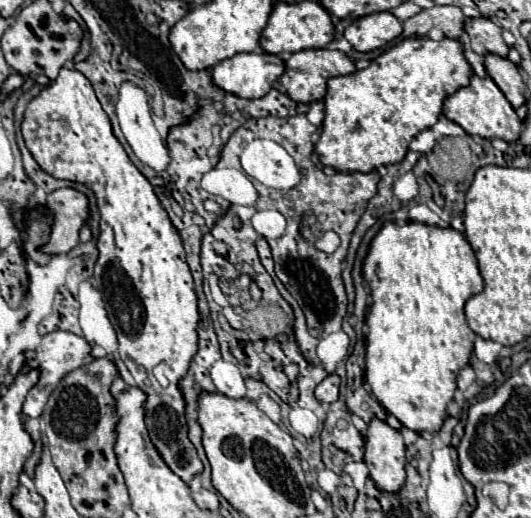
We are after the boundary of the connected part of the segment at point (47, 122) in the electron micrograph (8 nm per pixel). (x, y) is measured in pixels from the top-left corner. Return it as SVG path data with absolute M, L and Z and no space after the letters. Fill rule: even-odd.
M62 68L58 78L50 80L48 86L42 88L40 94L28 102L26 112L24 112L24 122L22 122L22 136L24 136L26 148L30 150L30 154L34 156L34 160L46 174L58 180L80 182L88 186L96 196L96 206L100 212L100 236L96 242L98 260L94 266L92 282L102 292L102 300L104 300L110 324L120 344L120 360L126 364L136 384L148 394L146 428L148 428L150 440L162 454L164 462L184 482L190 482L192 476L202 472L202 462L186 436L188 426L186 426L186 416L184 416L184 398L178 390L178 380L186 374L188 364L198 350L198 334L196 334L198 306L196 306L194 280L192 280L190 266L186 262L186 250L182 246L182 238L178 230L174 228L174 224L170 222L158 196L154 194L152 184L134 166L124 146L114 136L110 118L104 112L102 104L98 102L90 80L82 72L74 68ZM158 362L166 362L166 370L168 370L166 376L170 382L168 388L162 388L152 374L152 368Z

